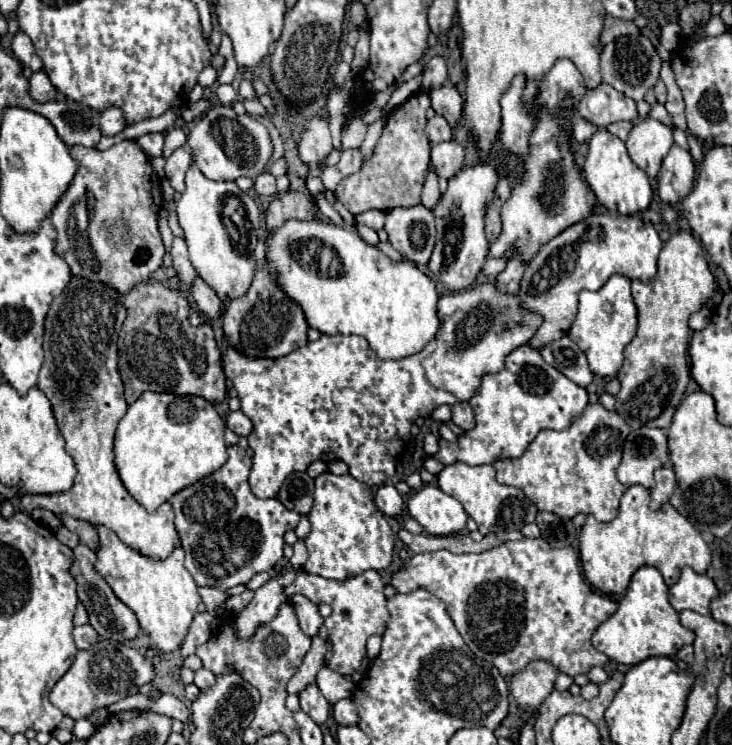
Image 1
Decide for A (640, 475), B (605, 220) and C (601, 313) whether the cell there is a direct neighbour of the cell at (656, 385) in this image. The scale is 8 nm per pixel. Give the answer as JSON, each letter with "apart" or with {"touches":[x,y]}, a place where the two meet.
{"A":{"touches":[650,426]},"B":{"touches":[656,268]},"C":{"touches":[636,329]}}

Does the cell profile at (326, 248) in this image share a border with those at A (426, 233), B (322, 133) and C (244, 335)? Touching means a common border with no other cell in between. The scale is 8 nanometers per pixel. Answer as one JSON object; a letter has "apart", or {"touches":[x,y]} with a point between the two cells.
{"A":{"touches":[415,263]},"B":"apart","C":{"touches":[287,294]}}

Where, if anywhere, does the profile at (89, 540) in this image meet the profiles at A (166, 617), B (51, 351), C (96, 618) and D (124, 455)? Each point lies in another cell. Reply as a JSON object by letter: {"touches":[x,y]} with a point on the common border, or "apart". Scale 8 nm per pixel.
{"A":{"touches":[97,536]},"B":{"touches":[75,517]},"C":{"touches":[87,546]},"D":"apart"}

